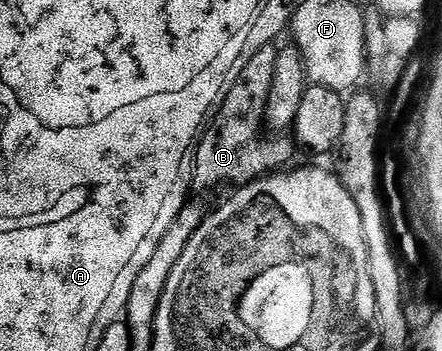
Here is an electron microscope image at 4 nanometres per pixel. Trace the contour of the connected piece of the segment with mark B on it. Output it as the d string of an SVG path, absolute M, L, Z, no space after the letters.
M274 47L261 48L246 60L233 83L222 93L209 123L200 131L193 144L193 155L189 160L193 191L211 192L222 184L242 186L286 169L292 163L290 160L297 153L297 148L290 139L255 140L263 126L263 106L273 76L276 53Z

